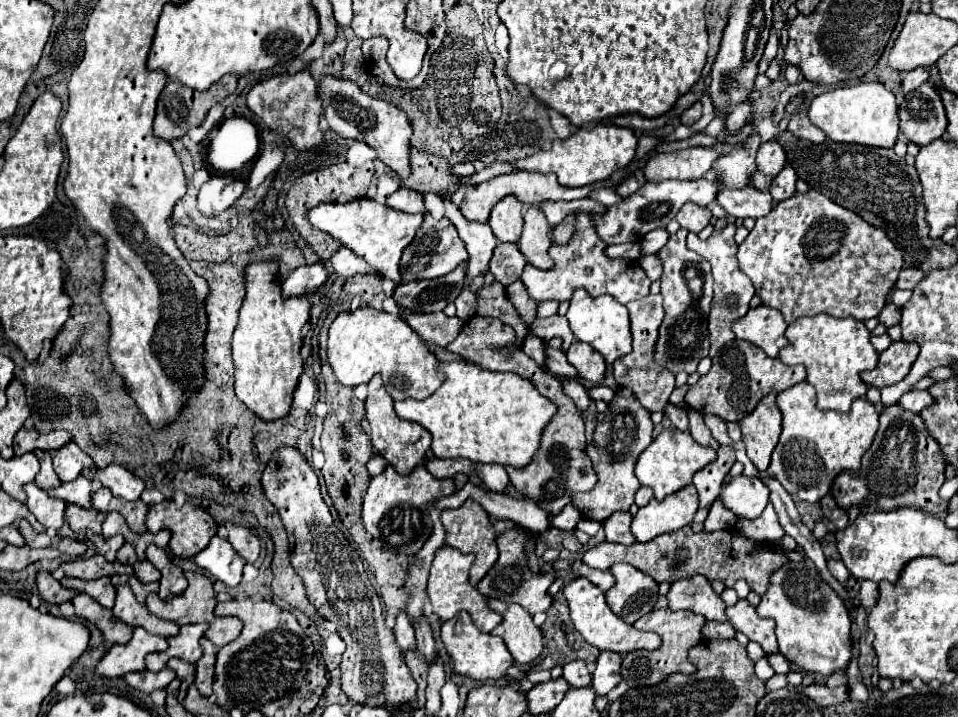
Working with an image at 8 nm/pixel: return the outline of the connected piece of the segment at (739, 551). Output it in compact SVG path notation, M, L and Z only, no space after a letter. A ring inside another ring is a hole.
M689 525L673 533L663 533L649 543L633 543L629 547L621 543L605 541L589 549L583 557L583 563L595 569L609 569L615 563L635 565L639 571L649 573L657 583L663 583L663 581L671 583L693 575L705 575L707 581L719 579L725 583L725 587L733 587L739 579L745 579L751 591L759 595L765 593L765 589L769 587L769 573L773 573L773 569L781 569L785 561L789 559L777 553L777 547L769 541L755 543L745 535L741 535L737 529L733 529L733 533L729 529L721 529L713 533L705 533L705 531L693 533Z

